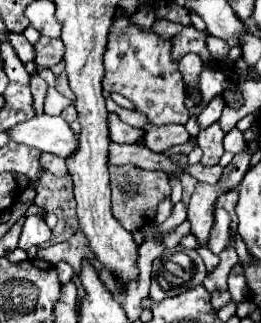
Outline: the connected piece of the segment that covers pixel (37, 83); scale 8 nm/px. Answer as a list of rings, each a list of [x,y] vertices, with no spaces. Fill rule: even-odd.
[[[36,74],[30,81],[30,88],[34,99],[33,106],[35,108],[36,115],[42,114],[44,112],[46,93],[49,88],[48,84],[39,76],[39,74]]]

